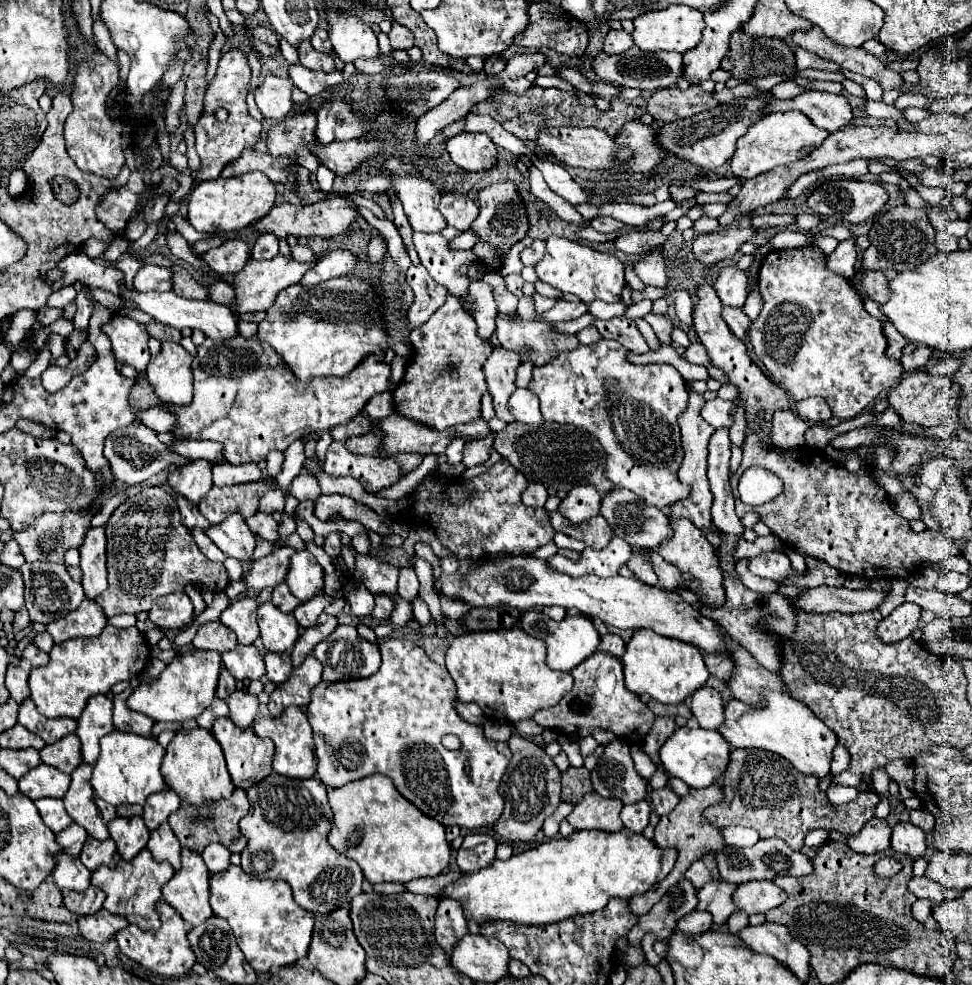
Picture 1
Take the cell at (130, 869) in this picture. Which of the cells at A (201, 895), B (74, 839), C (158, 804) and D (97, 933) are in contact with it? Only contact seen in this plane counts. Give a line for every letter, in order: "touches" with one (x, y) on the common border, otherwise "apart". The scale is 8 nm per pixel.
A: touches (166, 883)
B: apart
C: apart
D: touches (117, 914)

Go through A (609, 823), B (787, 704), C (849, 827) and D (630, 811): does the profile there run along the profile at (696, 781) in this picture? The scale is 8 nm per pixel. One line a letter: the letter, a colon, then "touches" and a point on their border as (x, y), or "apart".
A: apart
B: touches (724, 739)
C: touches (727, 765)
D: apart

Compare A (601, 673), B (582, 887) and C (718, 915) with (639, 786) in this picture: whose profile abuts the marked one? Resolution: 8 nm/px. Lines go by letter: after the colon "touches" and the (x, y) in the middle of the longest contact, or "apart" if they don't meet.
A: touches (623, 740)
B: apart
C: apart

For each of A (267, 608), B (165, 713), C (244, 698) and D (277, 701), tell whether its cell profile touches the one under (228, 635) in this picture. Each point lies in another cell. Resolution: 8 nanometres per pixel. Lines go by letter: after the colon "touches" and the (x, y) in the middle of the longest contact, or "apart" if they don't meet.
A: apart
B: touches (207, 650)
C: apart
D: apart

